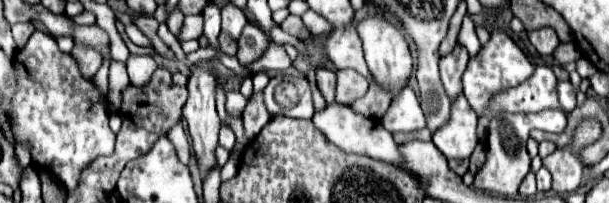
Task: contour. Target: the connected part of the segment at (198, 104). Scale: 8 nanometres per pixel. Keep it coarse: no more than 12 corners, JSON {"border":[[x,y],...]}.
{"border":[[198,61],[182,117],[202,181],[216,167],[216,75]]}

